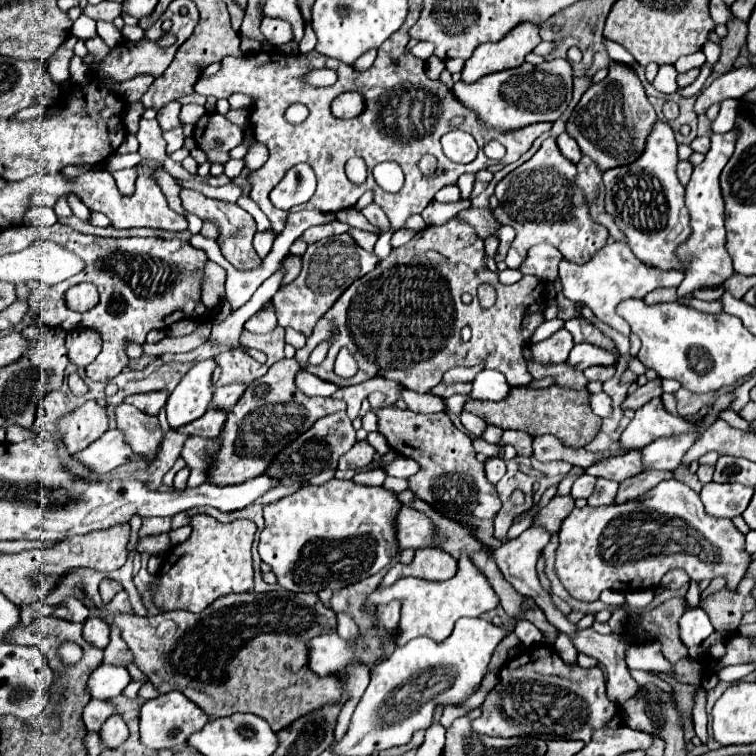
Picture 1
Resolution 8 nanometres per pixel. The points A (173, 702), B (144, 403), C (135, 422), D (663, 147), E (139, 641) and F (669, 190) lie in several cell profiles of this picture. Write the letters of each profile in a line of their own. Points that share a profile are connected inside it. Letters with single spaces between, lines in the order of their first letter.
A
B
C
D F
E

